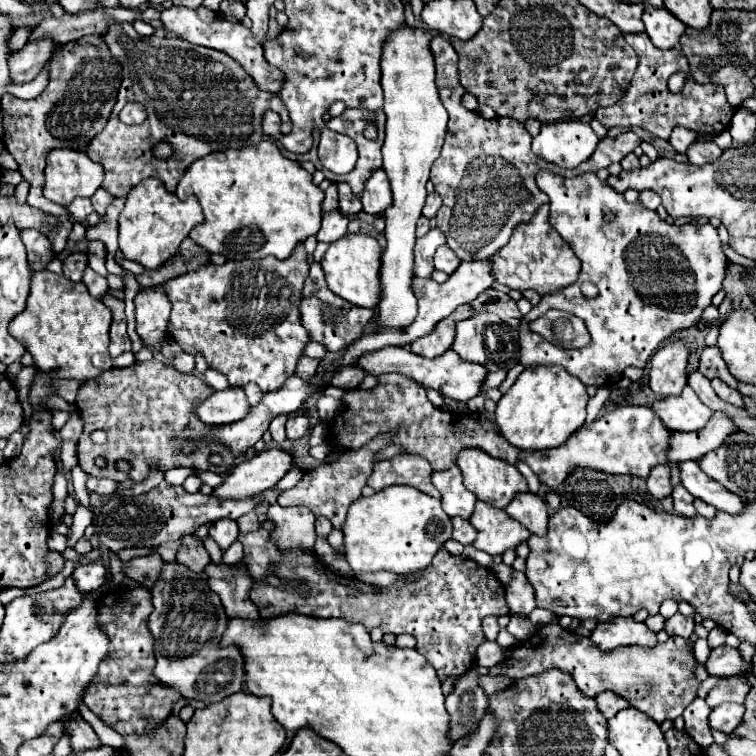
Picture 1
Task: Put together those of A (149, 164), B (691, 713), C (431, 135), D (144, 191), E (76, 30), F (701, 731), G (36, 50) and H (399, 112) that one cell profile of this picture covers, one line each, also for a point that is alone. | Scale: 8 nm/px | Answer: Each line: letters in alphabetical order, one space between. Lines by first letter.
A
B F
C H
D
E
G

